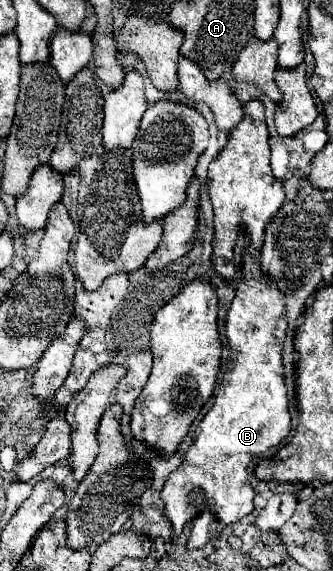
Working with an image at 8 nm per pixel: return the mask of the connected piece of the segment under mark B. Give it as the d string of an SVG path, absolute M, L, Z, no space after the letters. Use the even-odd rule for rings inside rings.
M244 249L244 277L236 287L236 297L228 311L226 319L226 335L230 345L228 369L218 385L214 405L204 415L200 425L196 427L196 437L186 451L182 465L170 473L162 489L162 501L166 503L166 517L172 523L174 537L182 533L182 527L198 517L202 511L210 509L216 517L230 525L246 517L254 511L254 489L248 481L248 465L254 457L260 457L266 451L276 451L288 433L292 431L290 413L288 413L288 397L284 383L284 365L282 365L282 343L286 337L286 295L278 289L276 281L272 281L260 267L258 259Z

